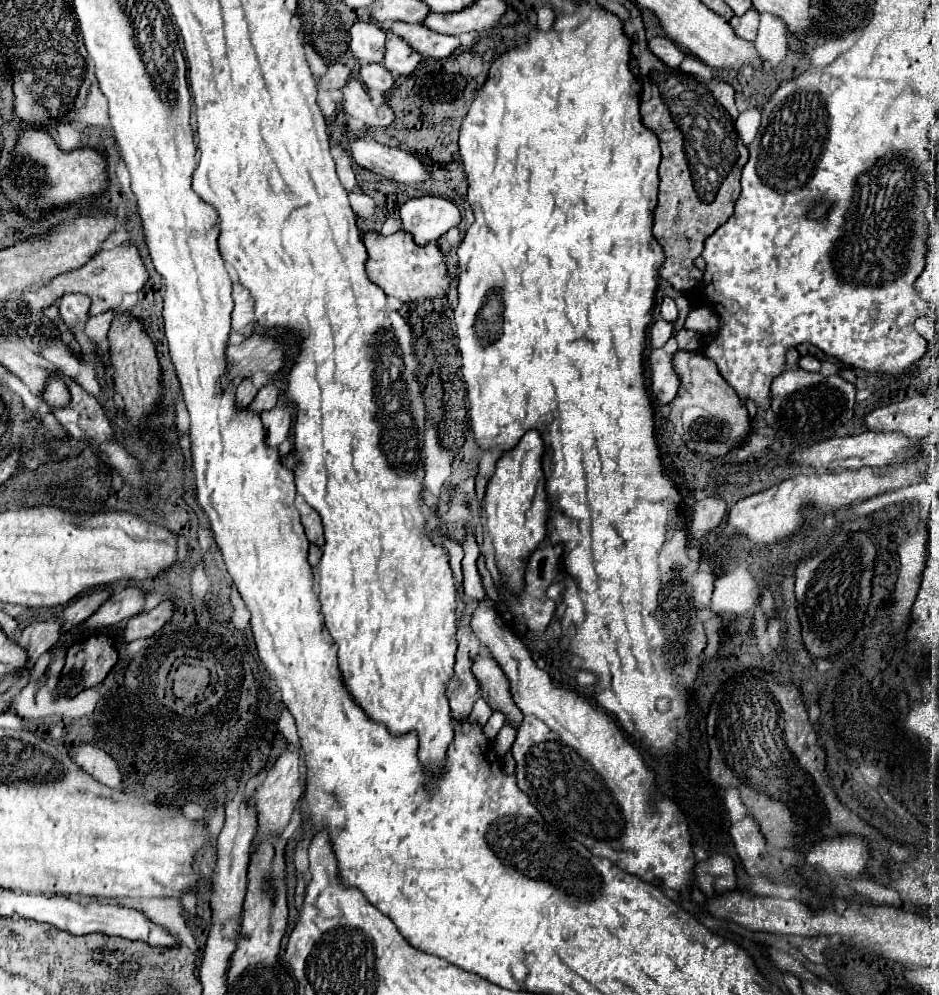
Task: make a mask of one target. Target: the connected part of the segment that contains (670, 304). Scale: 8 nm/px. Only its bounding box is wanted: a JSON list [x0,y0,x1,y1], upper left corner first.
[660,297,678,321]

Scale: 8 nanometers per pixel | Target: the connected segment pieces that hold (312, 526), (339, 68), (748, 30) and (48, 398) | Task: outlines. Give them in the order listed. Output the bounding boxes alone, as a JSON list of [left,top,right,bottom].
[[302,511,324,547],[320,63,350,91],[734,9,760,41],[44,377,70,407]]

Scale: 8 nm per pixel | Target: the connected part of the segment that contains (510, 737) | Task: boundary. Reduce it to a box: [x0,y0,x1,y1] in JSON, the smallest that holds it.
[493,725,516,757]

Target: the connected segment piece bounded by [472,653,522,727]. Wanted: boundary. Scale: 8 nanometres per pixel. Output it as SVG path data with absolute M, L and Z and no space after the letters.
M488 653L476 655L474 665L472 665L472 673L480 683L480 693L482 693L484 701L494 711L502 711L506 715L506 723L518 727L522 721L522 713L512 703L508 679L506 679L504 671L500 669L500 665L496 663L496 659L490 657Z

